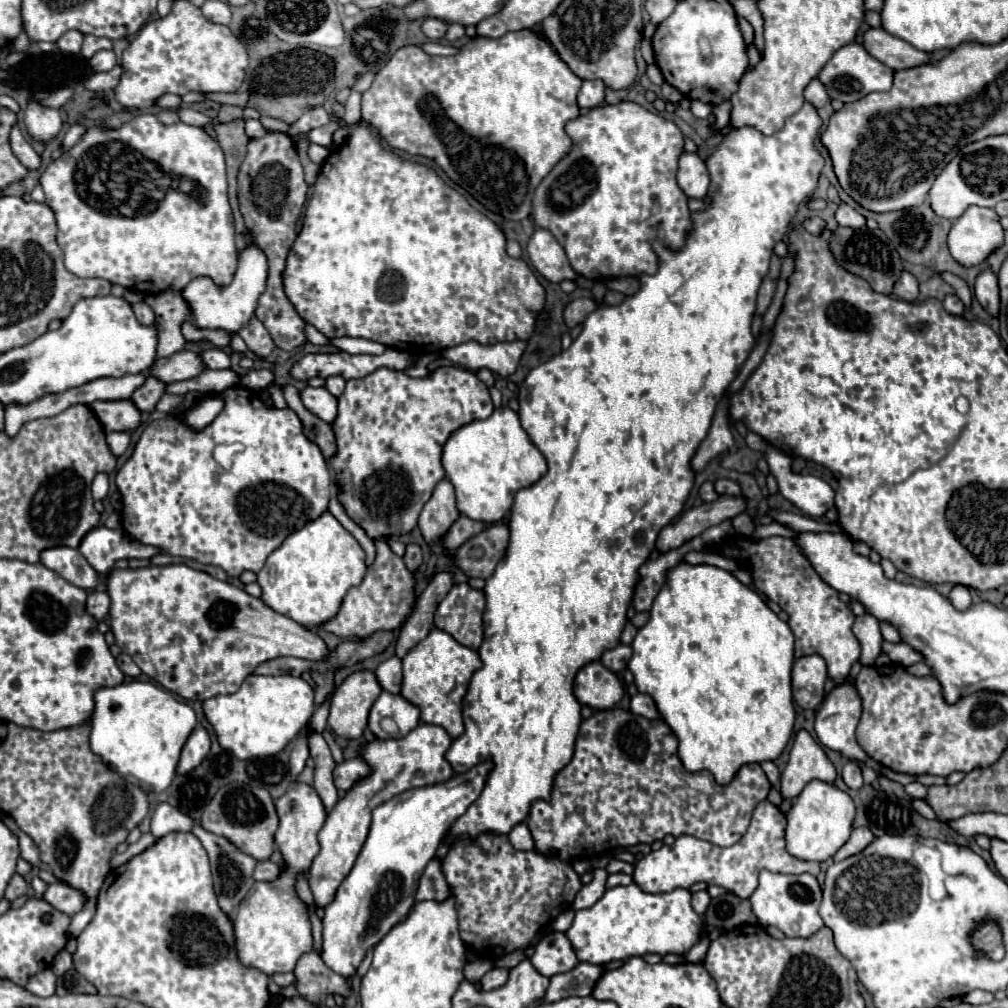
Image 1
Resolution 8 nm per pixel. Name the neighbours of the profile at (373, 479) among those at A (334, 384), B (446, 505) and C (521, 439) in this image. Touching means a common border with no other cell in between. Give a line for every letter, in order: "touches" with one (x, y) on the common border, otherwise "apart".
A: touches (344, 388)
B: touches (428, 500)
C: touches (453, 432)

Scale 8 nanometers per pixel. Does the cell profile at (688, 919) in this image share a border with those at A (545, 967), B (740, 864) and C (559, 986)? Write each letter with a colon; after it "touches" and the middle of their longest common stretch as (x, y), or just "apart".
A: touches (571, 947)
B: touches (658, 892)
C: touches (591, 963)

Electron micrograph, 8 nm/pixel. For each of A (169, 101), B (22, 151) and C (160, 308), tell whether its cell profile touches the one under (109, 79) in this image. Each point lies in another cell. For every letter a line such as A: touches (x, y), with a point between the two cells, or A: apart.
A: apart
B: apart
C: apart

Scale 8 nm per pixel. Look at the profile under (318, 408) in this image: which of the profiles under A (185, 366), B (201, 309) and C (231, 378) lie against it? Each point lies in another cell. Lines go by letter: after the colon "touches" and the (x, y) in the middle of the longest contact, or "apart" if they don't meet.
A: apart
B: apart
C: apart

